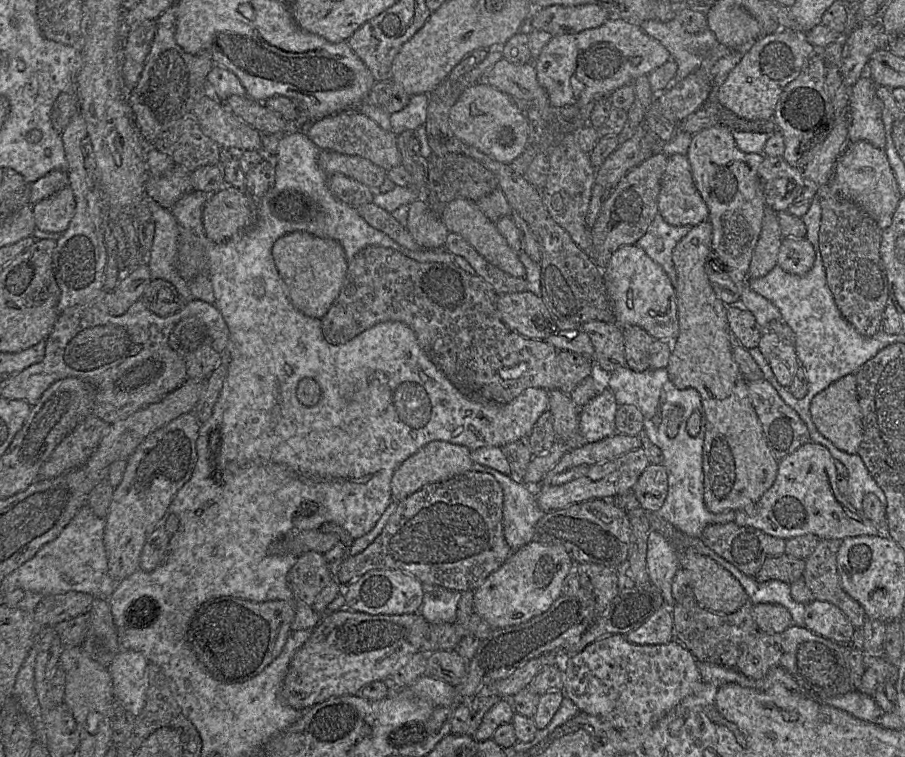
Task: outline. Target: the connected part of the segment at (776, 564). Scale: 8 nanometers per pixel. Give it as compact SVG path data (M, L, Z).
M786 553L767 558L755 579L759 582L780 580L791 584L803 577L806 559L796 558Z

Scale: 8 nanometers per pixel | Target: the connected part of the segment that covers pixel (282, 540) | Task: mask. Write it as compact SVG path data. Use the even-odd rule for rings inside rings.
M293 527L290 531L276 536L271 541L268 554L300 556L308 551L324 554L339 543L339 538L335 534L324 533L320 529L299 530Z

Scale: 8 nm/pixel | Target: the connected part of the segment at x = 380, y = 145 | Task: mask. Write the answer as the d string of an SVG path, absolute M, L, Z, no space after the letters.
M340 112L312 122L305 131L309 139L320 149L341 154L360 156L388 171L401 164L397 135L383 130L372 119L360 112Z

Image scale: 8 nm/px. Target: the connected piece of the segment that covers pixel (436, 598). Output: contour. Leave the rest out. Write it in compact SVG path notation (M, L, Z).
M423 586L425 593L419 614L429 623L454 623L462 592L441 586Z

